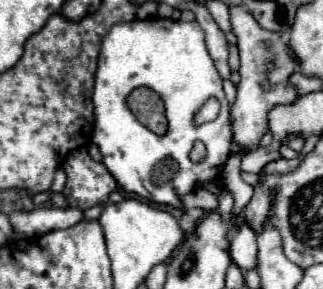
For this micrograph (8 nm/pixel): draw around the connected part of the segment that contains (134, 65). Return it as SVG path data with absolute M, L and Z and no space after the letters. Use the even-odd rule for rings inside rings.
M134 18L130 22L114 24L102 40L92 102L92 142L98 146L102 162L110 174L114 174L116 182L126 192L138 194L140 198L182 208L178 196L192 192L200 178L218 178L230 156L230 104L222 90L222 78L206 50L204 32L196 20L182 22L166 18ZM140 86L158 92L164 100L168 116L166 136L156 136L130 112L126 102L128 92ZM208 98L218 98L220 114L214 122L204 122L198 126L194 124L194 116L200 110L202 100ZM196 140L204 142L208 150L206 160L200 164L194 164L188 158L188 152Z

